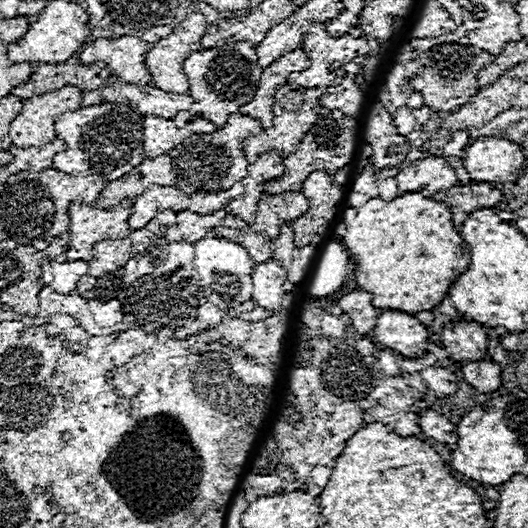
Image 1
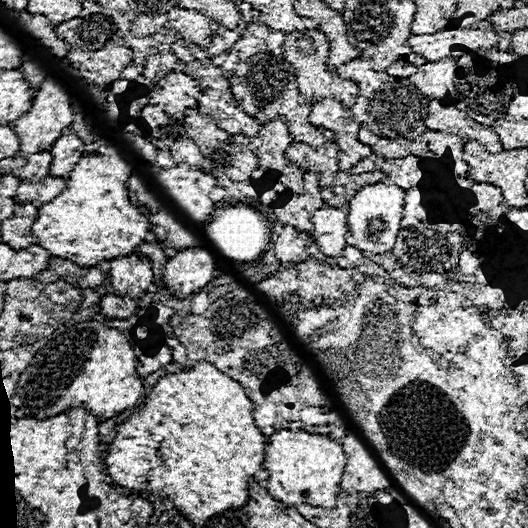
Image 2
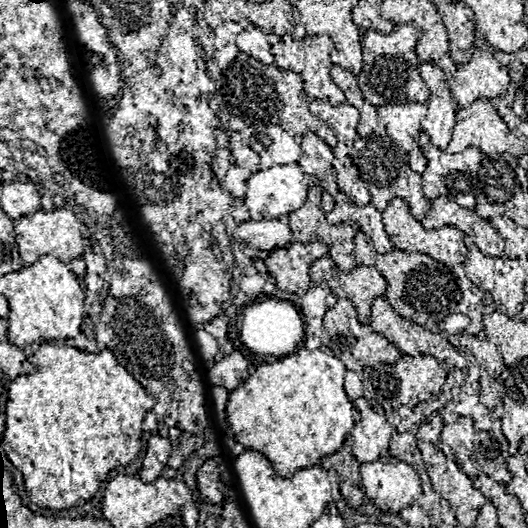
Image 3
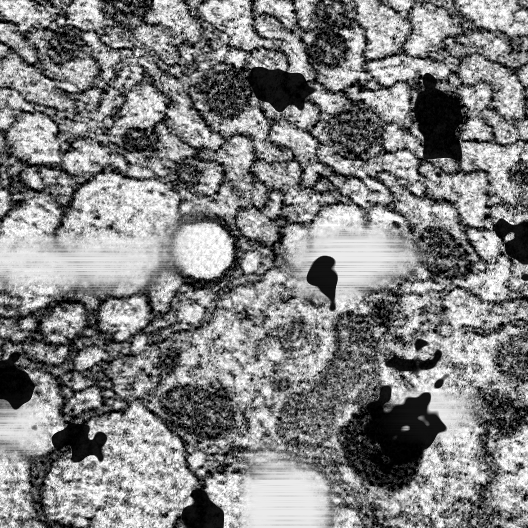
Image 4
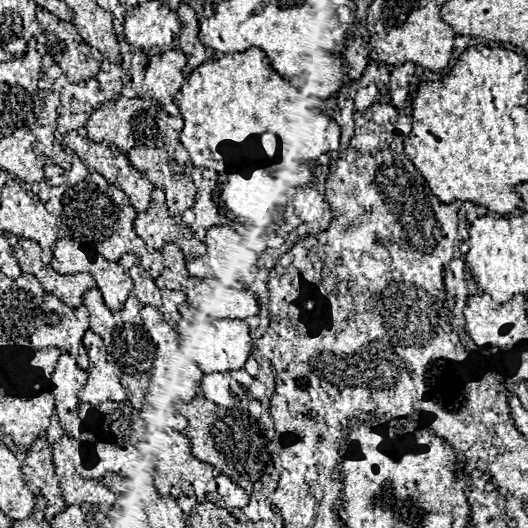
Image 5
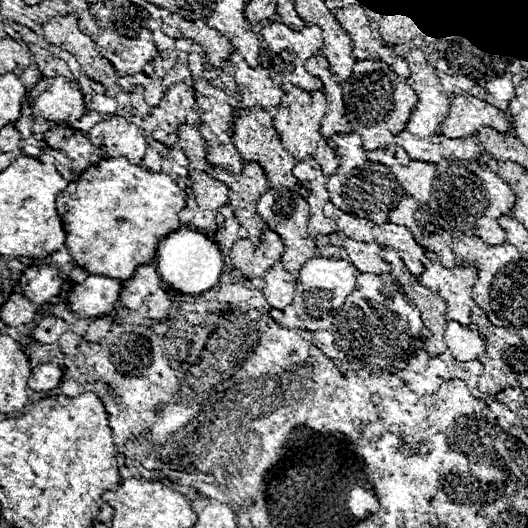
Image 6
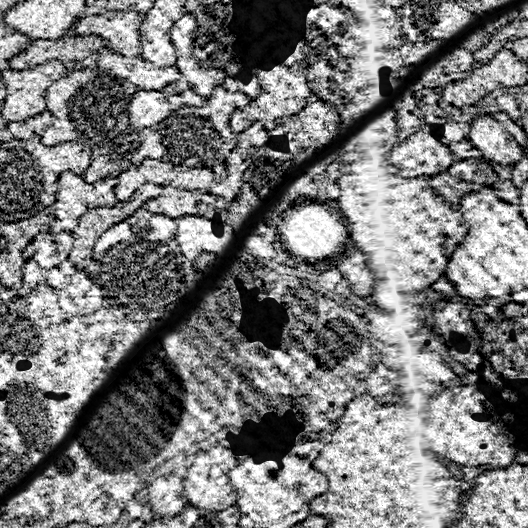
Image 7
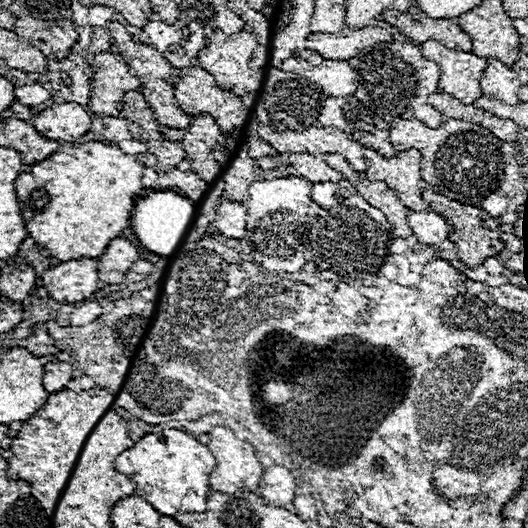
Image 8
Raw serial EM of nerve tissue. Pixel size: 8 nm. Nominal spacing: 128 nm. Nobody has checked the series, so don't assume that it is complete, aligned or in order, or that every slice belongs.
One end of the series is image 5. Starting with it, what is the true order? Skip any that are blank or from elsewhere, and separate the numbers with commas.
5, 3, 4, 2, 1, 6, 7, 8

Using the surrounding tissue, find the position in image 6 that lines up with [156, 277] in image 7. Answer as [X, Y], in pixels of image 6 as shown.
[363, 332]

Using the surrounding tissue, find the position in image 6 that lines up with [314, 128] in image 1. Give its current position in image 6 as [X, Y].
[279, 124]

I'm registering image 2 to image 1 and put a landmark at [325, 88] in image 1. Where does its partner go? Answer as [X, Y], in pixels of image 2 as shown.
[274, 34]

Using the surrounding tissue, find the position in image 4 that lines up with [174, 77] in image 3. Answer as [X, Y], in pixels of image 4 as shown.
[461, 322]

